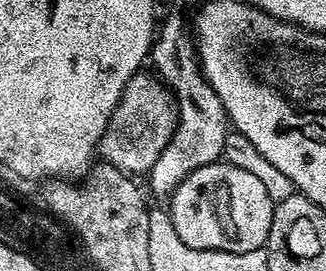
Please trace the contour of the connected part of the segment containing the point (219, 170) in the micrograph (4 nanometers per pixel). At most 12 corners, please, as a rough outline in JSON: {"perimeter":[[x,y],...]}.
{"perimeter":[[225,160],[169,195],[188,248],[249,255],[276,205],[259,178]]}

